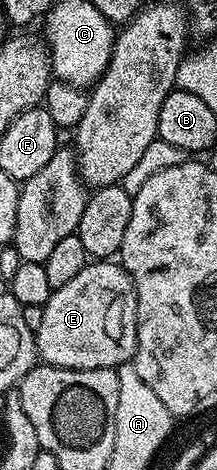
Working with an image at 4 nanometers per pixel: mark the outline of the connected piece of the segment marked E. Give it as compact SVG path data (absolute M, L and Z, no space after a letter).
M110 259L88 263L76 279L51 292L42 310L44 320L36 331L36 340L38 356L45 364L61 369L117 369L119 365L133 362L138 346L138 296L133 279L121 264Z

